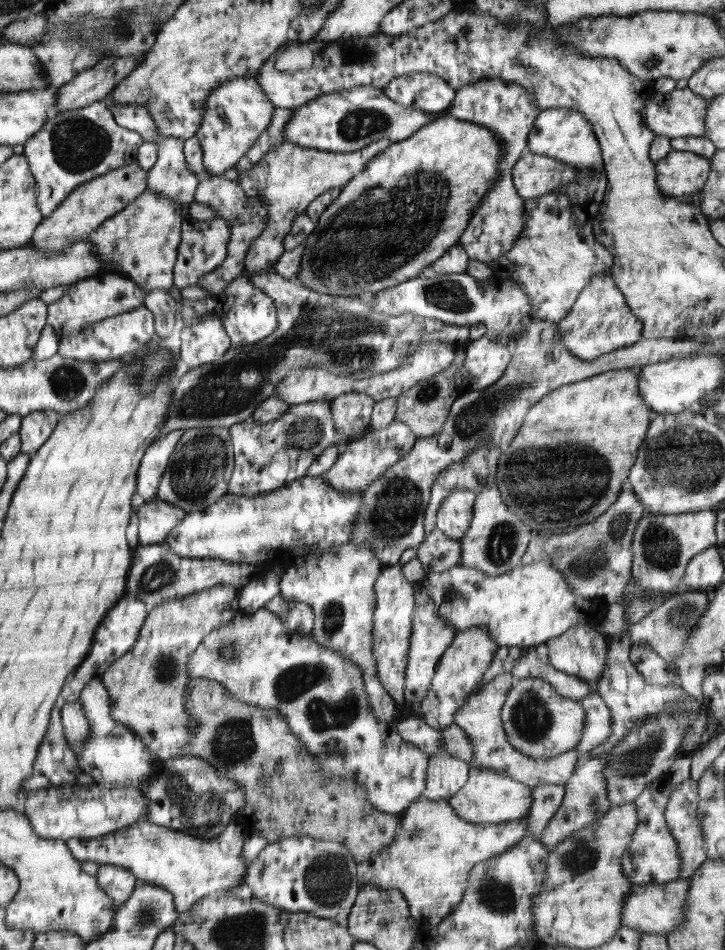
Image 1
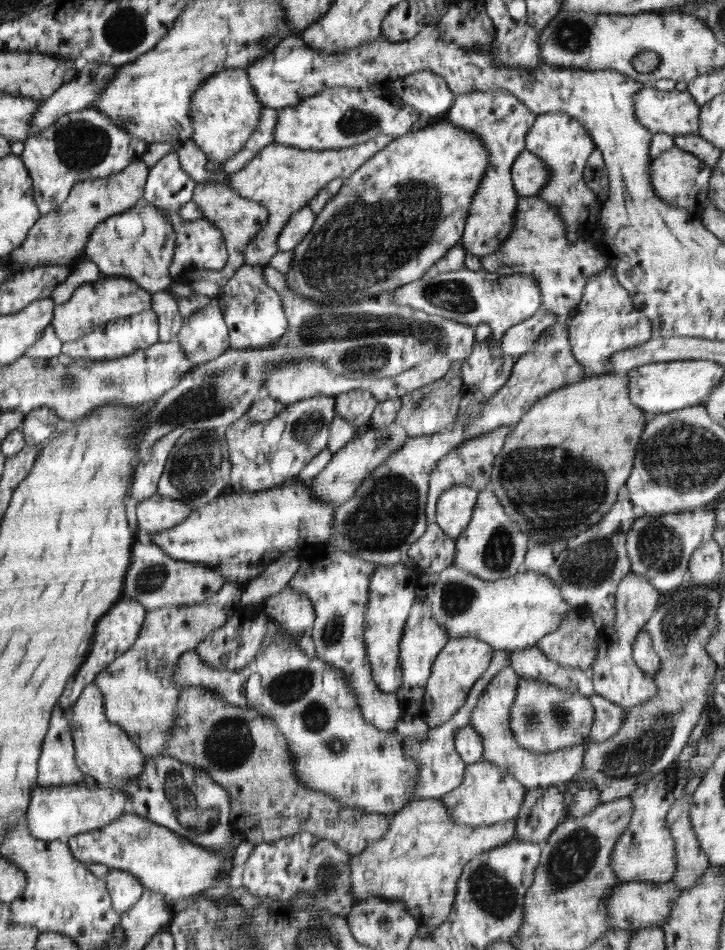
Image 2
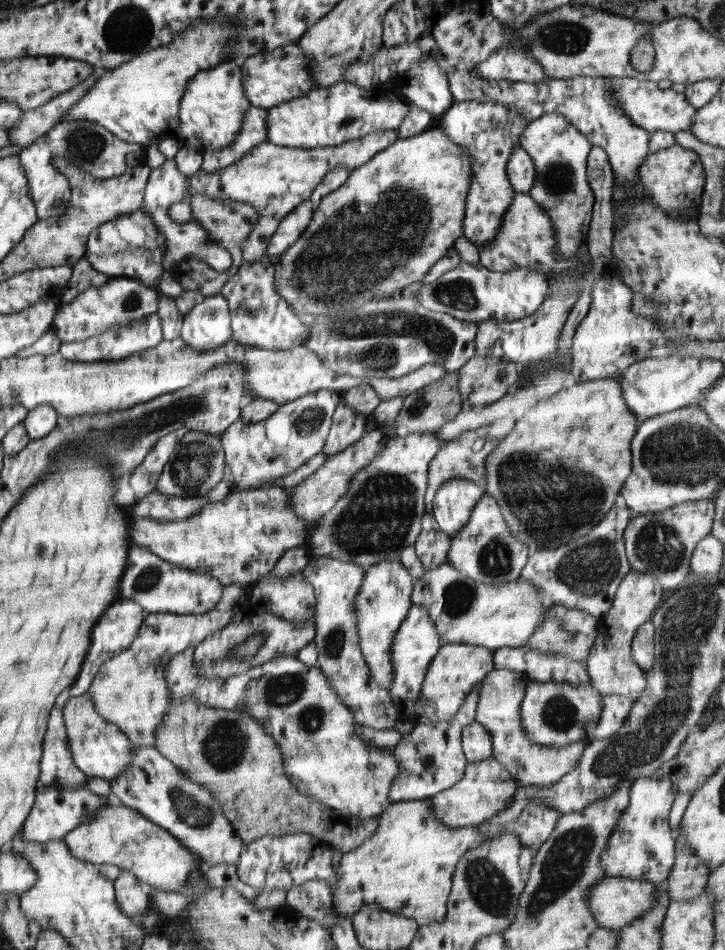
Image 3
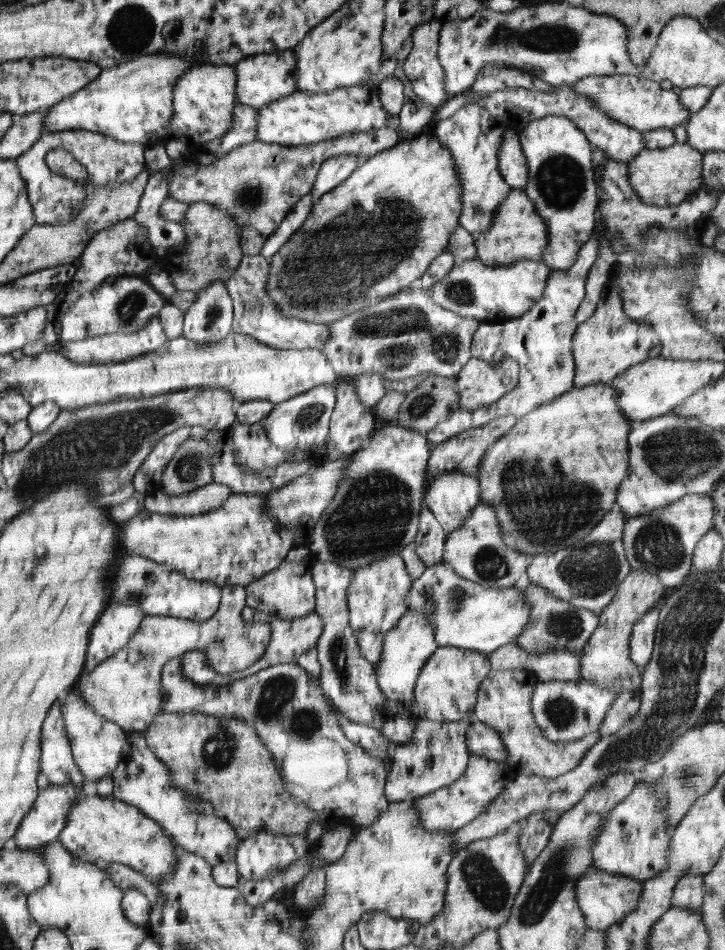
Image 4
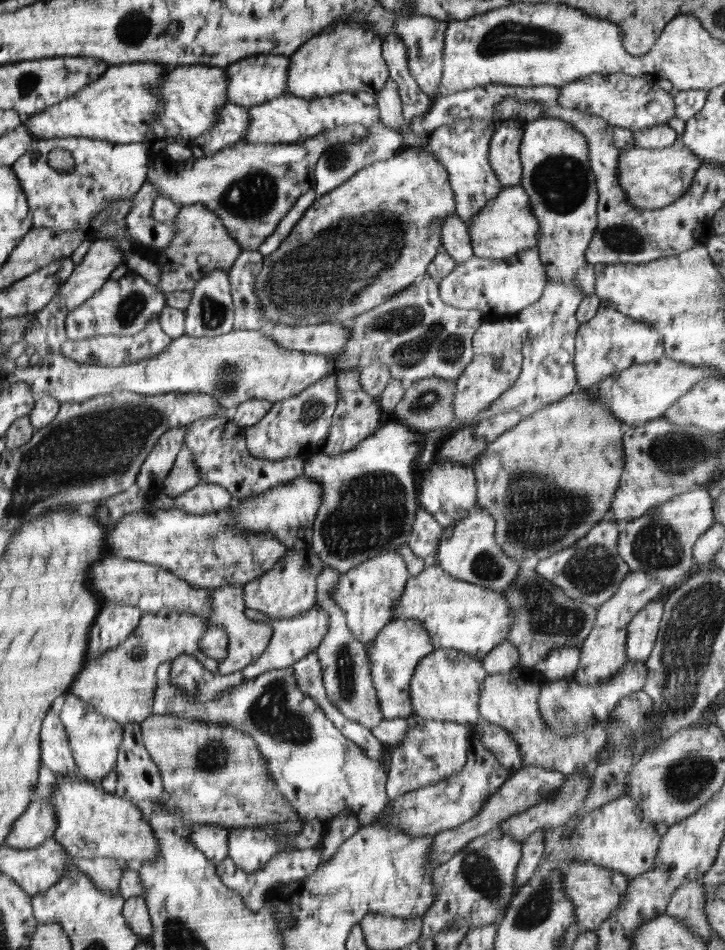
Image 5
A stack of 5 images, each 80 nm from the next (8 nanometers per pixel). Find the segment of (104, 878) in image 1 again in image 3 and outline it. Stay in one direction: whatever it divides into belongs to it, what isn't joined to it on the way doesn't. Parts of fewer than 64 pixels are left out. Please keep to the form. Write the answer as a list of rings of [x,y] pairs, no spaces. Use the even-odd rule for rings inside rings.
[[[122,871],[118,875],[119,878],[112,881],[116,905],[131,920],[138,920],[148,906],[146,889],[132,873]]]

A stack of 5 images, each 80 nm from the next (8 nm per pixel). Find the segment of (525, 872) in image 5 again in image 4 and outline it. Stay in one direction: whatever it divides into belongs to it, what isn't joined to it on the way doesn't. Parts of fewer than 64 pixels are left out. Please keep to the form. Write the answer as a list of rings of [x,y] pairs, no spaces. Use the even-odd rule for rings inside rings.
[[[533,812],[517,821],[518,845],[526,860],[526,870],[547,844],[552,826],[540,812]]]

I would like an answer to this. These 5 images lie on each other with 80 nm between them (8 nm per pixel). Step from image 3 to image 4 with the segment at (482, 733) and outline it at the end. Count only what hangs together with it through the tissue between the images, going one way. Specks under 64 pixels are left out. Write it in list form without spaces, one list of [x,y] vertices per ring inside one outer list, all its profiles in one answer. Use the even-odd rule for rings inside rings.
[[[472,719],[468,723],[464,737],[468,755],[485,757],[488,760],[507,764],[505,748],[501,745],[498,734],[490,726]]]

